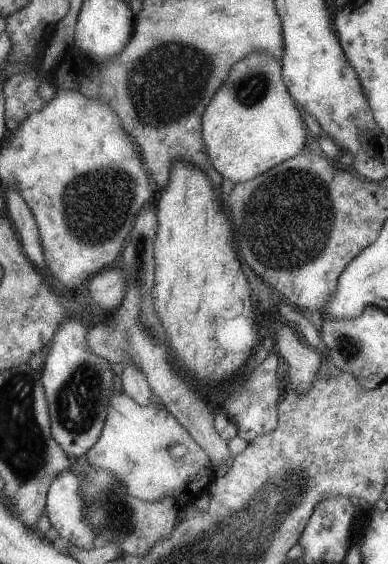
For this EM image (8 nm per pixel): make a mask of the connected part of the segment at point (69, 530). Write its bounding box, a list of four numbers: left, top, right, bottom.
[45,471,93,548]

